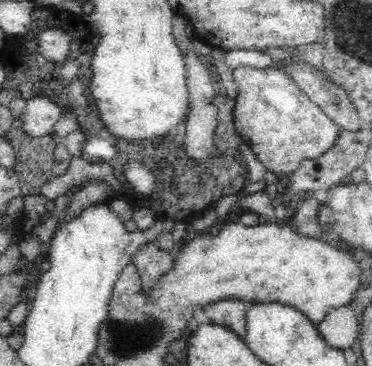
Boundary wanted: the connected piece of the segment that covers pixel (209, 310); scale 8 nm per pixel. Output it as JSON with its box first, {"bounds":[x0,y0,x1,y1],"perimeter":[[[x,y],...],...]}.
{"bounds":[204,300,248,340],"perimeter":[[[220,300],[214,304],[204,306],[205,315],[210,323],[218,324],[236,333],[242,340],[247,330],[246,308],[248,304],[243,300]]]}

